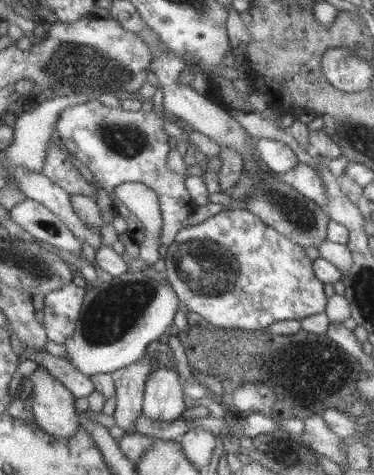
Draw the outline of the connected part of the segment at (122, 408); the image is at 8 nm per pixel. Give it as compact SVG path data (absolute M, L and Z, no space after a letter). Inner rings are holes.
M149 349L149 354L144 354L136 363L109 373L116 391L115 409L111 415L115 425L125 434L135 431L135 419L141 414L143 387L152 363L151 357L154 358L154 354Z

